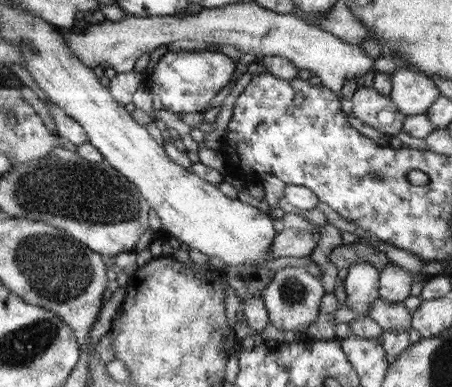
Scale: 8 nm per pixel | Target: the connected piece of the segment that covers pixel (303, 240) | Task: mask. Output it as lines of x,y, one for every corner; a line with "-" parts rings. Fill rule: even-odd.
285,228
277,232
272,242
272,258
309,256
317,245
314,234
308,230

